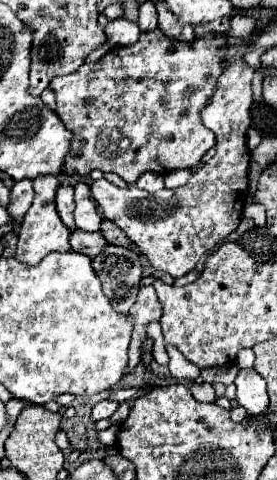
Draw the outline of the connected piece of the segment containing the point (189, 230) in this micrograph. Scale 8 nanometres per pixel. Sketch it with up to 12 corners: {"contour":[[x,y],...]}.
{"contour":[[252,45],[200,111],[216,155],[186,185],[90,183],[102,215],[174,279],[242,219]]}

